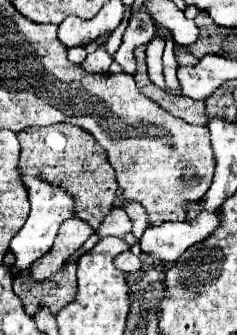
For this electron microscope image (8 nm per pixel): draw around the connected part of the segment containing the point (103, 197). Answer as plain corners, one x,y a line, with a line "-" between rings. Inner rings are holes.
57,123
49,127
27,127
17,133
21,143
19,169
25,175
41,175
41,179
53,183
55,187
65,187
75,201
75,217
89,223
97,229
103,217
113,207
113,199
117,195
115,171
105,155
105,149
89,135
85,129
69,123

